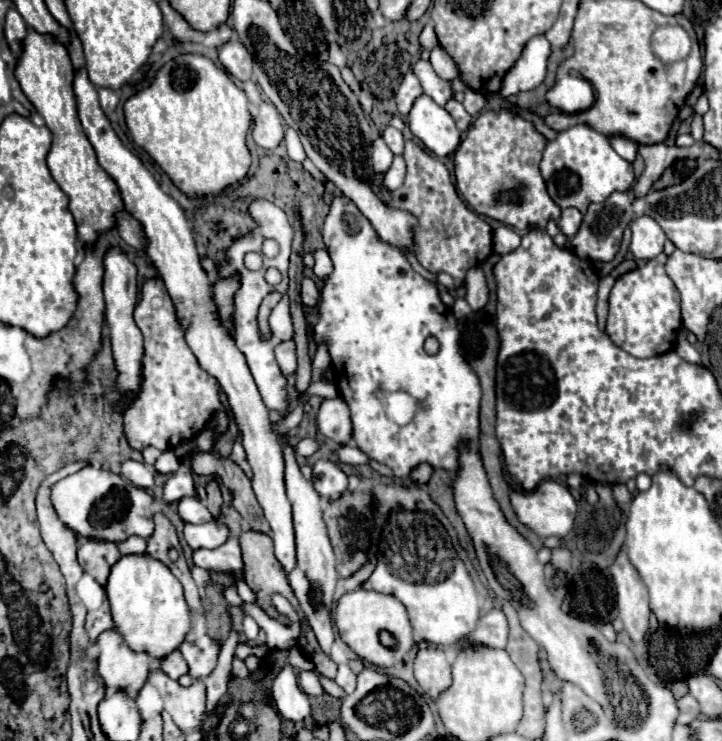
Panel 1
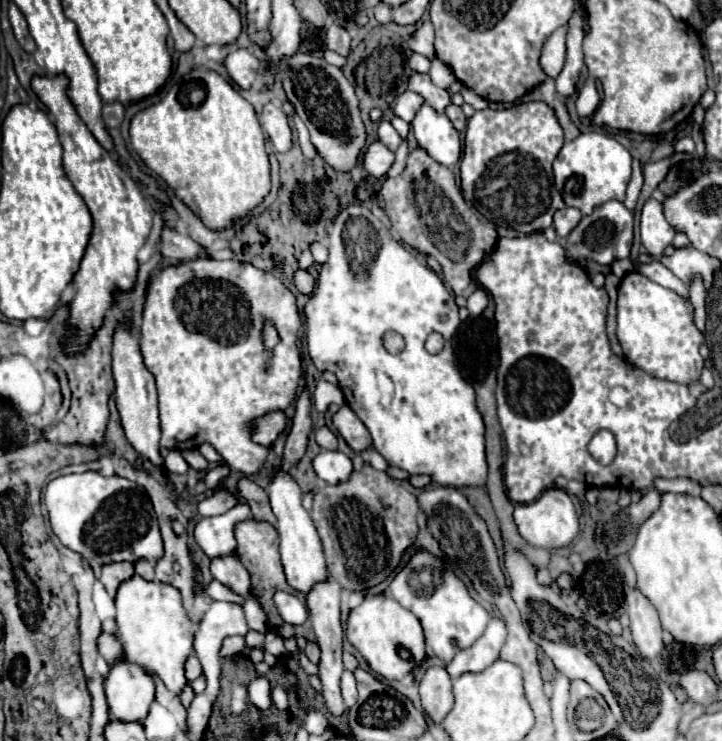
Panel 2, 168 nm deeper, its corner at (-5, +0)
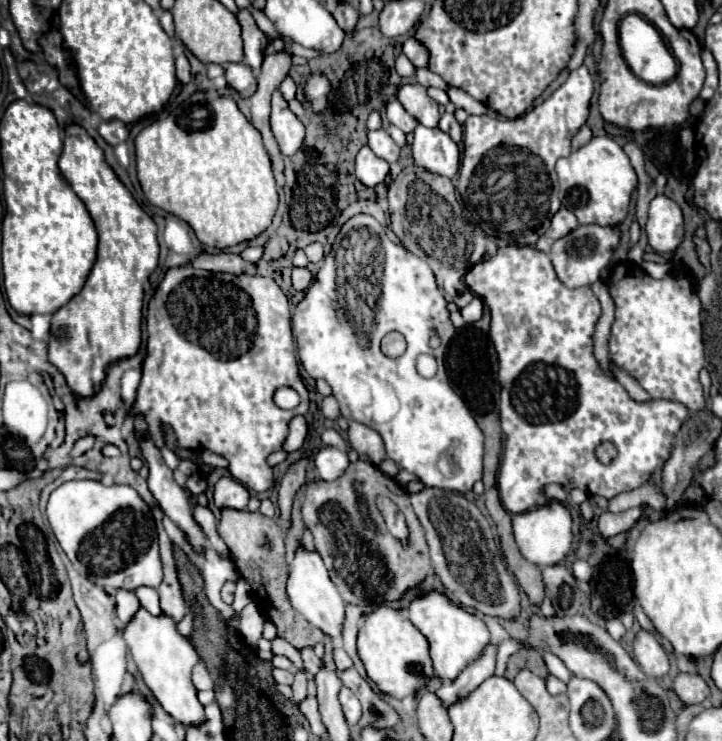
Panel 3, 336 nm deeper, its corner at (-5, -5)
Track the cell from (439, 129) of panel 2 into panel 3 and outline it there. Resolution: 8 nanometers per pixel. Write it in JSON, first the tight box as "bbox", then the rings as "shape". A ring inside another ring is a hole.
{"bbox":[413,127,459,177],"shape":[[[415,127],[413,139],[415,165],[425,167],[443,177],[455,177],[459,171],[459,147],[457,143],[439,127]]]}

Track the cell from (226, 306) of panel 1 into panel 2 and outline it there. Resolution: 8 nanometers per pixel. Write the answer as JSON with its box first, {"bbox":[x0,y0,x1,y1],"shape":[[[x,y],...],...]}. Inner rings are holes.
{"bbox":[141,260,301,476],"shape":[[[191,260],[191,262],[183,262],[177,266],[167,266],[161,270],[161,274],[157,278],[151,280],[149,290],[147,290],[147,302],[143,308],[143,326],[141,326],[141,352],[143,352],[143,362],[147,366],[147,370],[155,376],[157,382],[157,390],[159,390],[159,414],[161,414],[161,446],[169,448],[169,450],[191,450],[201,446],[203,442],[209,442],[221,456],[223,462],[227,462],[231,468],[235,468],[237,472],[245,474],[245,476],[257,476],[259,470],[265,464],[265,458],[269,454],[269,450],[261,444],[255,444],[251,440],[251,426],[255,422],[255,418],[261,418],[269,412],[277,412],[277,410],[285,410],[289,408],[297,394],[299,394],[299,378],[301,378],[301,354],[297,348],[297,332],[301,326],[301,316],[297,312],[295,306],[295,296],[271,274],[265,270],[259,270],[251,264],[239,262],[239,260]],[[177,300],[185,300],[185,310],[187,310],[187,326],[183,322],[183,316],[179,314],[175,302]],[[265,322],[271,322],[277,328],[279,334],[279,344],[269,350],[263,344],[263,326]]]}

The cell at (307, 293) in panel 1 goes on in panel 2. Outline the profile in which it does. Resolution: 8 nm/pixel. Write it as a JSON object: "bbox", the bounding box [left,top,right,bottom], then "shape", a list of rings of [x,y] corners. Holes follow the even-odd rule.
{"bbox":[293,270,315,294],"shape":[[[295,270],[293,274],[293,284],[301,294],[311,294],[315,288],[315,278],[307,270]]]}

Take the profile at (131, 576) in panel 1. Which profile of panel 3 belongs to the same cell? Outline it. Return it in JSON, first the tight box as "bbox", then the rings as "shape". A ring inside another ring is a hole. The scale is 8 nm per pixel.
{"bbox":[123,607,205,725],"shape":[[[145,607],[131,617],[123,629],[123,639],[131,651],[131,657],[137,663],[143,681],[159,699],[163,709],[177,721],[187,725],[201,725],[205,721],[203,705],[197,701],[197,689],[191,683],[191,669],[197,663],[199,655],[187,637],[177,633],[177,623],[167,615],[151,615]]]}

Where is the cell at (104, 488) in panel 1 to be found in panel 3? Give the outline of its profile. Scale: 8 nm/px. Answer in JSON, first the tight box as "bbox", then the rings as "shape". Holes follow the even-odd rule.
{"bbox":[47,481,163,591],"shape":[[[67,481],[49,495],[47,519],[73,567],[95,585],[113,591],[119,587],[137,589],[139,585],[159,587],[163,581],[155,521],[149,505],[133,487]]]}

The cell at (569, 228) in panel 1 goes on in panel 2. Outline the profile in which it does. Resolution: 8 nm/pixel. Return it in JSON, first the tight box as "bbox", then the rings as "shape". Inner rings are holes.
{"bbox":[553,208,581,236],"shape":[[[565,208],[565,210],[557,210],[553,216],[553,228],[557,230],[559,236],[567,236],[581,220],[581,212],[577,212],[577,208]]]}

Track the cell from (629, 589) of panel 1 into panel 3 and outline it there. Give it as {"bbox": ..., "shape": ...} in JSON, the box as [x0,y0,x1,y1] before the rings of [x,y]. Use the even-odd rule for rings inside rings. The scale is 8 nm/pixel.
{"bbox":[633,629,669,679],"shape":[[[641,629],[633,641],[633,653],[635,653],[635,661],[641,665],[641,669],[647,675],[651,675],[655,679],[661,679],[663,675],[667,675],[669,655],[659,645],[659,641],[655,639],[653,633]]]}

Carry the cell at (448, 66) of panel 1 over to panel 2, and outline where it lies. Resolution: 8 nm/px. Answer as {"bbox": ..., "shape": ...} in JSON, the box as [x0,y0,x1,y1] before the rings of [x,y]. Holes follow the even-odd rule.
{"bbox":[429,58,455,90],"shape":[[[437,58],[431,62],[429,76],[431,76],[433,84],[439,86],[439,88],[443,88],[443,90],[449,90],[449,86],[455,82],[455,76],[453,76],[453,72],[449,70],[449,66],[443,64],[443,62],[437,60]]]}

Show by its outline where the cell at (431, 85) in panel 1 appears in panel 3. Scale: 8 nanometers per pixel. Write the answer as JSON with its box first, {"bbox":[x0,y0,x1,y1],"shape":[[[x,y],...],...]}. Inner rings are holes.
{"bbox":[397,83,439,127],"shape":[[[407,83],[399,89],[397,99],[401,105],[423,125],[437,127],[439,123],[439,105],[427,95],[427,89],[419,83]]]}

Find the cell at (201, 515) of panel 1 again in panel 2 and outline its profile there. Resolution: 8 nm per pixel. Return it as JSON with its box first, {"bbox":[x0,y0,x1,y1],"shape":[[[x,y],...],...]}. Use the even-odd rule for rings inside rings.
{"bbox":[199,488,239,516],"shape":[[[225,488],[213,490],[205,500],[199,502],[199,514],[201,516],[217,516],[231,510],[239,500]]]}

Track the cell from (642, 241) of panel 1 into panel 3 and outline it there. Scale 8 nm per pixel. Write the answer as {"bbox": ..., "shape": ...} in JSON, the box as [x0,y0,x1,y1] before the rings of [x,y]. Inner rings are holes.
{"bbox":[645,195,683,253],"shape":[[[657,195],[649,205],[649,219],[645,225],[649,245],[657,253],[673,253],[683,241],[683,215],[675,201]]]}

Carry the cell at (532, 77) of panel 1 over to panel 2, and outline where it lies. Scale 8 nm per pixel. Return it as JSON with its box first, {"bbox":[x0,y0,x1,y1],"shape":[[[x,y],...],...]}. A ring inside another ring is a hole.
{"bbox":[541,26,567,78],"shape":[[[561,26],[545,42],[545,48],[541,54],[541,66],[543,66],[545,74],[551,78],[557,78],[565,64],[565,52],[567,52],[565,38],[567,38],[567,26]]]}

